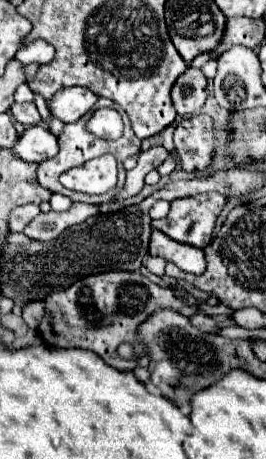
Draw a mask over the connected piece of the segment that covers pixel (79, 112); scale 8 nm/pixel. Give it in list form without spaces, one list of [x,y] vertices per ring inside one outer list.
[[[72,87],[72,89],[62,89],[52,97],[52,101],[46,101],[46,107],[52,117],[64,121],[64,123],[74,123],[78,121],[84,113],[92,109],[92,105],[98,101],[94,93],[90,93],[84,87]]]

